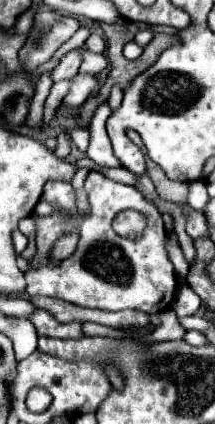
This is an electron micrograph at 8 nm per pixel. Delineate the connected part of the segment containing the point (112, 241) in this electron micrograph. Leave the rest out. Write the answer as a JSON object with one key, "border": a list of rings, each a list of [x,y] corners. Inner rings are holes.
{"border":[[[91,171],[85,177],[85,191],[89,195],[91,213],[87,217],[79,217],[75,207],[75,191],[71,183],[49,181],[45,185],[43,197],[55,207],[55,211],[73,213],[73,217],[69,221],[63,221],[63,215],[59,213],[53,213],[51,217],[35,215],[37,255],[31,261],[33,269],[25,273],[27,293],[31,297],[35,295],[57,297],[73,305],[103,311],[139,309],[145,313],[161,313],[169,309],[177,291],[177,277],[167,253],[167,233],[157,207],[151,201],[147,201],[135,187],[111,181],[97,171]],[[125,209],[135,209],[147,219],[147,227],[143,229],[139,239],[123,239],[111,229],[111,221],[115,219],[115,215]],[[73,227],[81,229],[75,253],[59,263],[51,263],[49,261],[51,245]]]}

